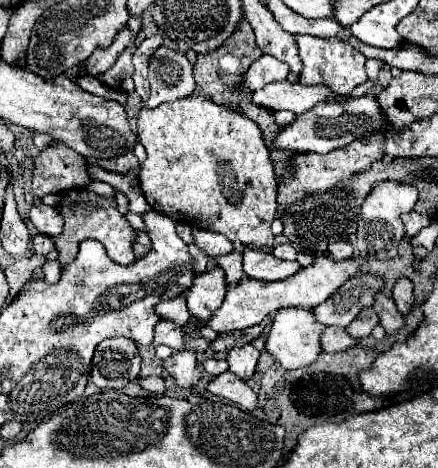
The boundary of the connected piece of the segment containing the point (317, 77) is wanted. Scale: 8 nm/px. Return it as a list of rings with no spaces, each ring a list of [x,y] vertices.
[[[296,35],[296,41],[298,41],[300,57],[304,63],[304,69],[300,73],[302,83],[328,83],[328,87],[332,87],[332,91],[346,95],[368,79],[366,71],[364,71],[366,57],[360,55],[354,47],[344,47],[344,43],[336,43],[334,39],[324,41],[324,39],[308,37],[308,35]]]

